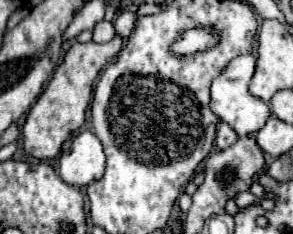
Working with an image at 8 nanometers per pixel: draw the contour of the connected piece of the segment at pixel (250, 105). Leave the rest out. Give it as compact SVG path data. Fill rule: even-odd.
M248 54L248 56L238 56L234 58L228 68L212 82L212 102L210 102L210 108L212 112L228 122L238 136L246 136L246 134L252 134L252 132L258 132L264 122L268 120L270 116L270 108L264 100L248 94L248 82L252 80L252 74L256 70L256 56Z

